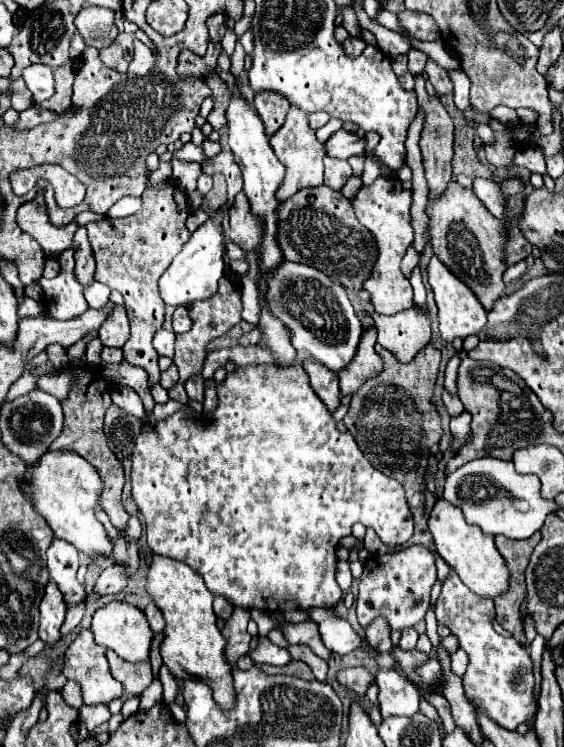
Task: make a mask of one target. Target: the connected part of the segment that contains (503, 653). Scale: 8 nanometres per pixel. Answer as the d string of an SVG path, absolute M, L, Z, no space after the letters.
M450 571L450 575L444 579L442 593L434 607L438 623L446 625L450 633L458 637L460 647L470 657L468 671L462 677L468 699L476 703L478 713L486 715L488 719L494 719L494 723L508 731L516 731L516 727L528 721L536 711L532 703L534 679L528 651L516 639L502 637L494 629L494 601L470 593L470 589L458 579L458 575L454 575L454 571Z

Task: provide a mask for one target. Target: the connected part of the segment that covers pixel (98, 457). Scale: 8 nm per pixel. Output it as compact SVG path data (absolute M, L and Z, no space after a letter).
M68 365L64 369L72 377L72 387L68 391L68 397L60 401L62 409L64 409L64 427L62 427L62 435L58 435L58 439L50 445L50 449L74 449L98 471L98 475L104 483L104 491L98 499L98 505L106 511L106 515L110 517L110 521L116 529L124 529L126 521L128 521L128 513L124 511L124 507L120 503L122 485L124 485L124 469L122 469L120 461L114 457L114 453L110 451L110 447L106 445L104 431L102 431L104 413L112 405L112 399L110 399L112 383L102 375L102 371L96 365L78 365L78 367Z

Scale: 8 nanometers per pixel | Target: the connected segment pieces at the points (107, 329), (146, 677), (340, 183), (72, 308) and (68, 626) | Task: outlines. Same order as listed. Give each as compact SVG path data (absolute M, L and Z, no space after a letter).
M114 307L106 317L106 323L98 329L98 337L106 347L122 347L130 337L130 327L124 307Z
M110 649L106 651L106 657L110 663L112 677L124 685L124 691L128 697L138 697L154 681L148 661L126 663L120 655L116 655Z
M326 157L324 165L326 165L324 185L328 185L334 191L342 191L342 187L346 185L346 181L352 177L352 167L348 165L348 161Z
M66 249L56 259L60 273L54 279L40 279L46 311L52 319L76 319L88 309L88 303L82 295L84 287L74 279L74 251Z
M82 603L82 607L68 607L68 613L66 613L66 619L62 625L62 637L66 637L82 621L84 611L86 611L86 603Z

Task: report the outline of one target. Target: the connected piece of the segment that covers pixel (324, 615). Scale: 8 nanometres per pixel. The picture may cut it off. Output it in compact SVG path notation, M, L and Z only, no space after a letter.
M318 607L310 611L310 619L314 619L318 623L320 629L320 637L322 643L338 655L346 655L350 651L354 651L356 647L364 647L370 655L376 655L374 651L368 649L366 643L360 641L358 633L350 627L350 623L346 619L336 617L334 607Z

